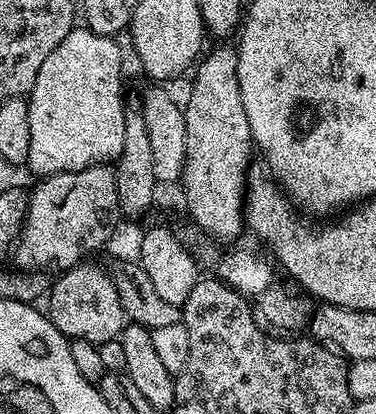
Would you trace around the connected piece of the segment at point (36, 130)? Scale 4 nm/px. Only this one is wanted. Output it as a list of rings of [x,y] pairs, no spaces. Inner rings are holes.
[[[74,28],[53,52],[43,60],[43,68],[39,68],[39,76],[35,76],[35,84],[29,89],[27,101],[29,104],[29,119],[31,120],[31,152],[27,152],[27,170],[36,176],[51,174],[70,174],[88,166],[99,166],[112,163],[123,152],[123,124],[125,123],[126,99],[121,99],[121,50],[117,47],[118,39],[113,36],[96,34],[88,28]]]

